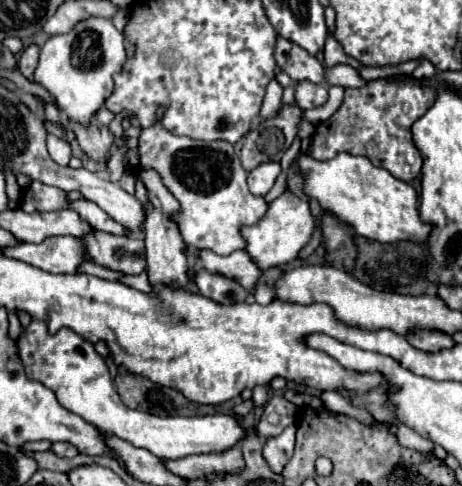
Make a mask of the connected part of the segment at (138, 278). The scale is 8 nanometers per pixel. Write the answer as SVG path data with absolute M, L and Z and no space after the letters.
M146 271L140 273L140 275L122 275L118 281L128 285L128 287L132 287L132 289L136 289L136 291L140 291L140 293L148 293L150 291L150 283L148 283Z

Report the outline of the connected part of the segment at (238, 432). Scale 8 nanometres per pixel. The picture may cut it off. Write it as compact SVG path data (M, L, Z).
M32 319L28 327L22 329L16 345L20 361L28 379L44 383L56 393L58 403L80 415L84 421L92 423L96 429L114 433L116 437L132 443L134 447L144 447L162 459L180 459L194 453L214 453L226 451L238 445L246 433L240 421L232 415L206 415L206 417L156 417L138 409L126 407L112 383L104 357L94 349L94 343L76 335L72 329L60 329L58 333L48 333L46 321Z

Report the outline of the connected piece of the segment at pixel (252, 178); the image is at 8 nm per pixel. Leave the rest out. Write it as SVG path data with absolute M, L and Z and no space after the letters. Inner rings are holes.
M268 161L264 165L258 165L256 169L252 169L248 173L248 189L254 195L266 195L272 189L272 185L274 185L276 177L280 175L280 171L282 169L280 169L278 161Z

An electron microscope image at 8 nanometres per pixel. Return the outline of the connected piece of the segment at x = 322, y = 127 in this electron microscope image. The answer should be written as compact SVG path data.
M408 75L404 79L376 79L368 81L360 89L346 89L340 109L328 121L316 125L308 155L316 161L328 161L338 153L364 155L372 161L372 165L388 169L394 177L402 181L412 181L420 175L422 157L412 143L410 127L418 117L428 111L428 107L434 103L434 97L434 87L420 87L412 83Z

